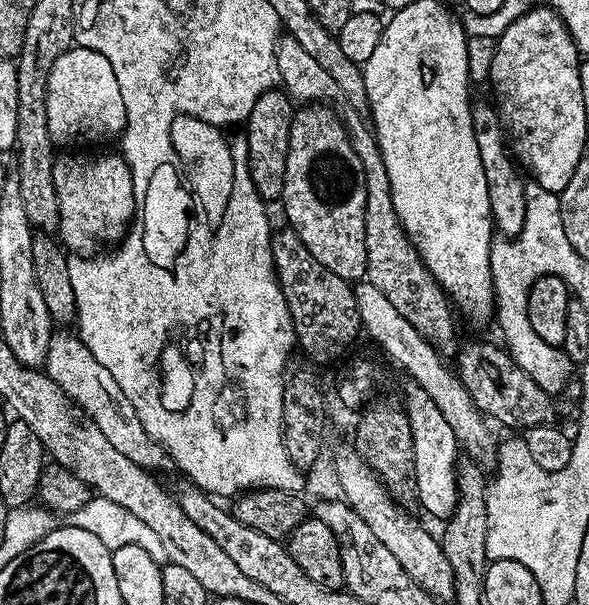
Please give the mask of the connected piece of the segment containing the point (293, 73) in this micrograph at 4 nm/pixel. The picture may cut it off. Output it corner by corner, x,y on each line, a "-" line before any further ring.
281,36
276,43
278,75
285,93
296,103
323,103
336,110
340,122
346,127
358,159
362,159
362,171
366,183
366,279
393,307
398,307
398,315
406,319
421,333
425,341
436,343
440,336
452,325
453,308
448,295
437,283
436,277
422,263
418,251
410,243
406,231
400,226
394,211
394,201
390,195
390,177
386,175
386,163
376,142
376,134
369,122
342,95
342,87
334,83
326,70
316,62
298,43
298,39

